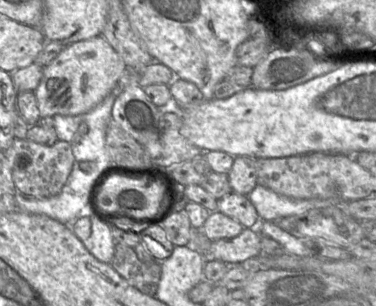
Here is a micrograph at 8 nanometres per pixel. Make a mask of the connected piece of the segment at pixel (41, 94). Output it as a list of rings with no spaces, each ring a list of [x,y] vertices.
[[[102,35],[66,45],[51,63],[43,67],[42,79],[35,90],[40,116],[89,112],[116,89],[126,67]]]

